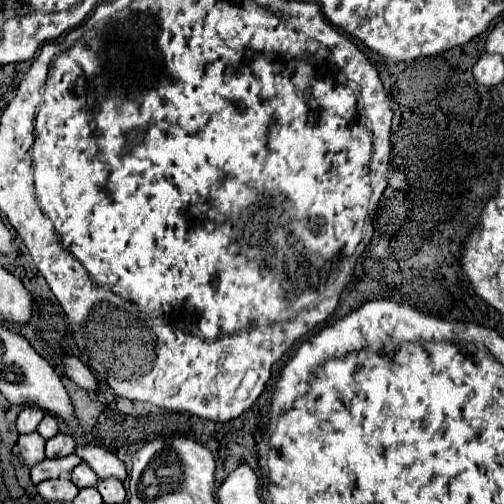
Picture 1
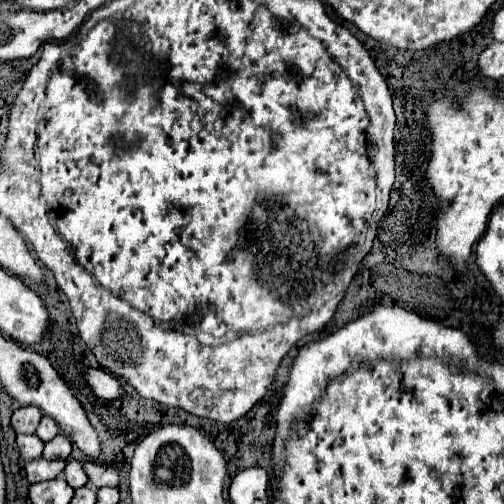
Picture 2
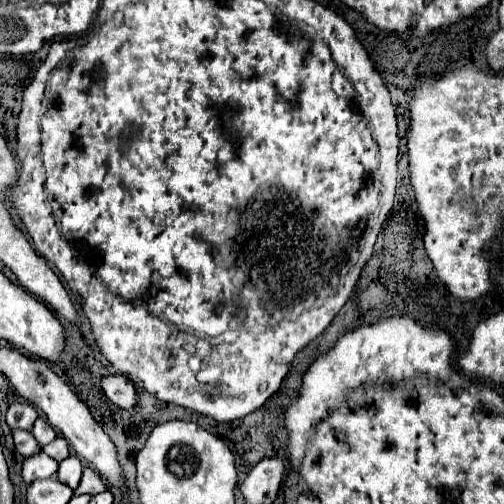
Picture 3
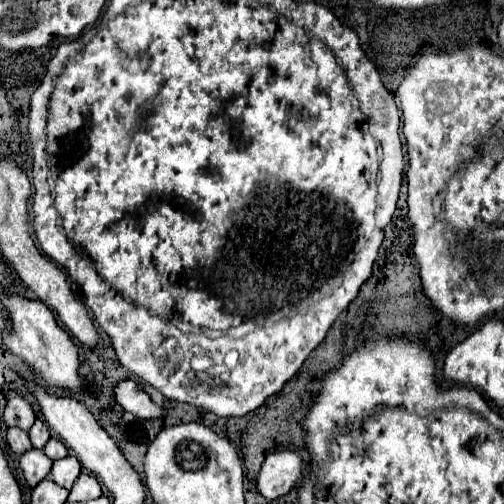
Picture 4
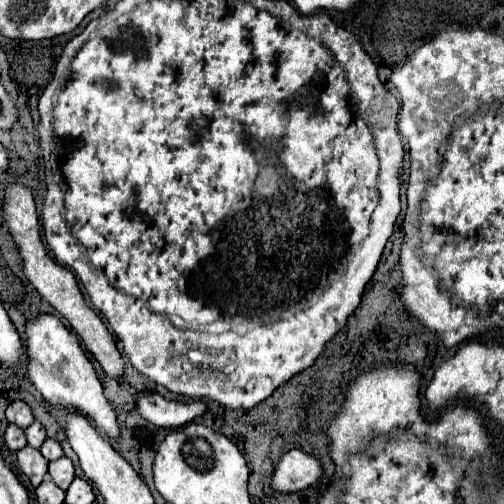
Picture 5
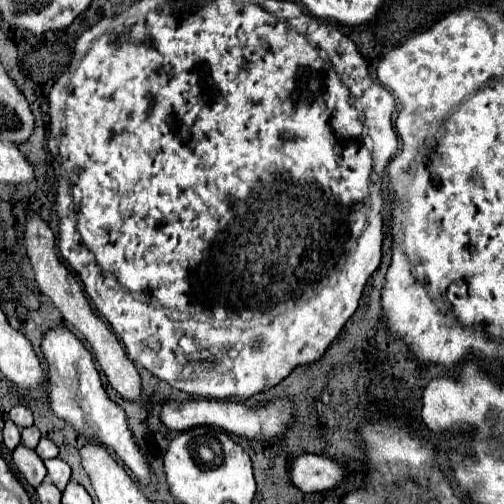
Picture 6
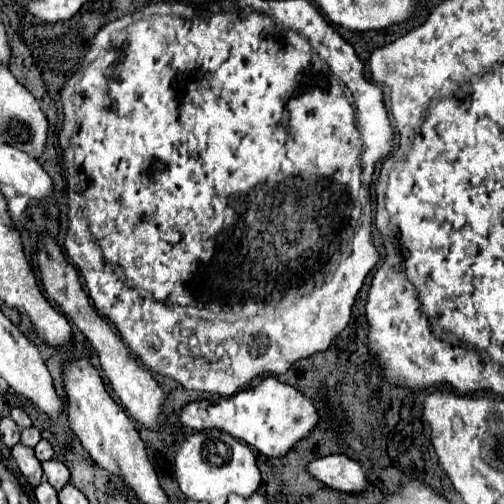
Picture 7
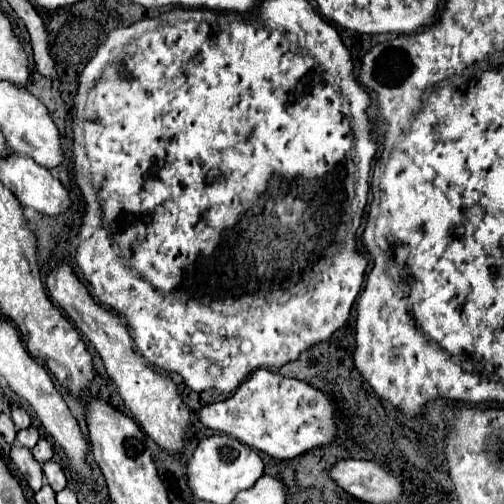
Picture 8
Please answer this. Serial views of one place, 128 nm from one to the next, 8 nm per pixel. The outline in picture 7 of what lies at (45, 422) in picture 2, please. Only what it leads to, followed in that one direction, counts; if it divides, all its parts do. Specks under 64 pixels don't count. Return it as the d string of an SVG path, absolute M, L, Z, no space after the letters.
M30 426L30 428L24 428L22 430L22 444L24 446L30 446L30 448L34 448L36 444L38 444L38 440L40 440L40 432L34 428L34 426Z

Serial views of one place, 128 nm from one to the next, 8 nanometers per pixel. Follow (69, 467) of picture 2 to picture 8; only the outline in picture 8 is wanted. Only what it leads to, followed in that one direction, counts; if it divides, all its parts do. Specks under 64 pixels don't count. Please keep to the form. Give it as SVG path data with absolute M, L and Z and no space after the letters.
M52 460L44 462L44 476L46 476L46 480L54 492L60 492L66 486L66 476L64 476L60 464L56 464Z

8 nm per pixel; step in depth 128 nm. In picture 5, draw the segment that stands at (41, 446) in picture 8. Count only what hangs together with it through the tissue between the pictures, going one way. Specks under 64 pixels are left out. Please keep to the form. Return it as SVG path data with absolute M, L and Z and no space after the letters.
M46 438L46 440L44 440L44 444L40 446L40 452L42 452L42 456L44 456L46 460L58 460L58 458L62 456L60 444L58 444L56 440L52 440L52 438Z

